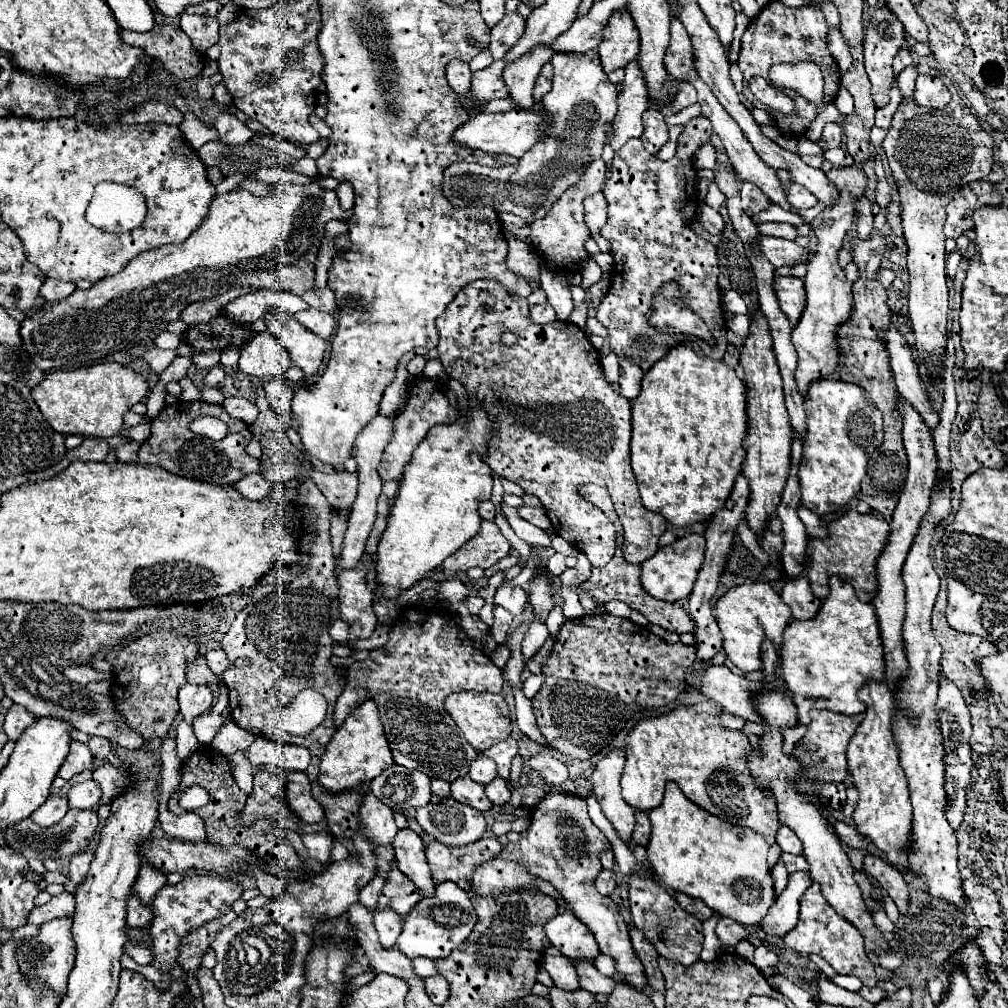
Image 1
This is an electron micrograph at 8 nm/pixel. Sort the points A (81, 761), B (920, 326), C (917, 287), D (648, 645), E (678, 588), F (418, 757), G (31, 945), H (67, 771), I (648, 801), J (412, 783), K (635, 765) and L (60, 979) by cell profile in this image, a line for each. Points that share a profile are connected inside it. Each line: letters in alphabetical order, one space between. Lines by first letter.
A H
B C
D
E
F
G L
I K
J

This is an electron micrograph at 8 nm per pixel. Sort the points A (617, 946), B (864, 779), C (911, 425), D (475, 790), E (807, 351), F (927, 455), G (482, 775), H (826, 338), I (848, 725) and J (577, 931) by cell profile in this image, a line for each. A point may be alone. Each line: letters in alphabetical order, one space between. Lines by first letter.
A
B
C F
D
E H
G
I
J

